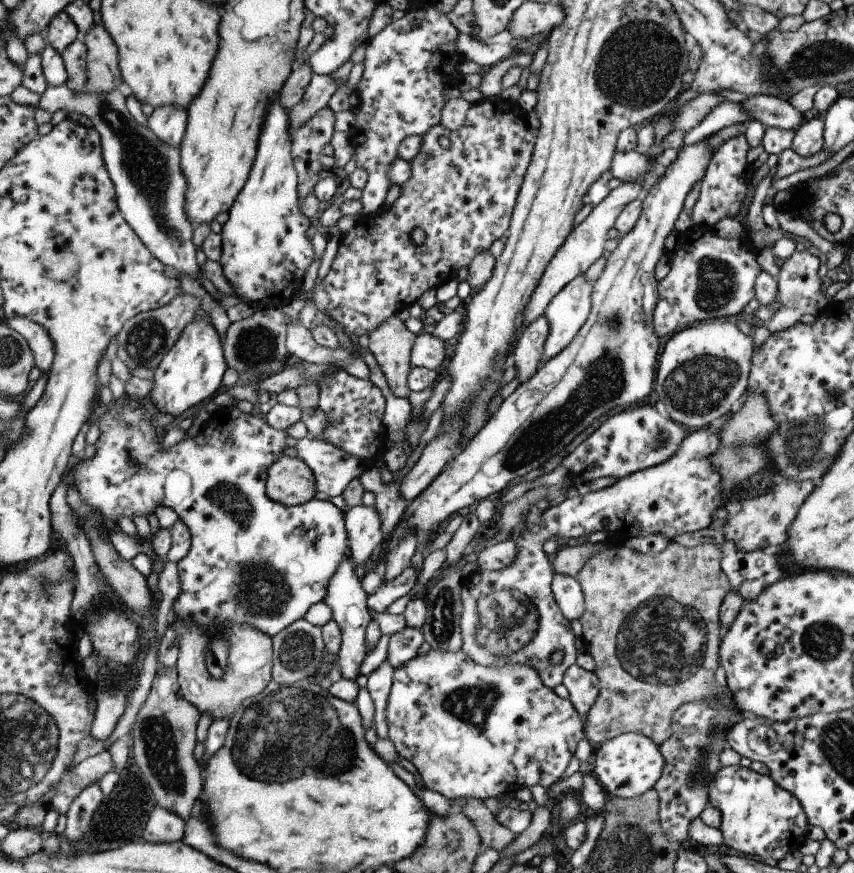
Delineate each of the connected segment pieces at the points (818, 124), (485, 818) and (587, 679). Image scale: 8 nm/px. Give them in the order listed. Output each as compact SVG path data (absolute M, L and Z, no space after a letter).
M815 114L808 116L801 126L797 126L790 144L791 150L799 156L811 156L823 146L823 121Z
M468 797L463 812L476 824L484 848L498 849L503 852L511 842L515 842L517 835L506 826L503 826L481 799Z
M575 663L565 673L562 683L569 689L570 699L575 708L586 718L600 695L597 673L585 670Z

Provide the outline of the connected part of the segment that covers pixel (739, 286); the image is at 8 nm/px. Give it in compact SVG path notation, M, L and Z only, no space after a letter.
M694 229L681 233L669 256L669 271L658 284L659 298L655 303L653 323L659 338L666 339L693 324L709 319L727 318L747 310L746 304L754 297L754 282L761 270L755 259L757 252L746 233L738 239L724 239L710 231L702 235L701 232L695 234Z

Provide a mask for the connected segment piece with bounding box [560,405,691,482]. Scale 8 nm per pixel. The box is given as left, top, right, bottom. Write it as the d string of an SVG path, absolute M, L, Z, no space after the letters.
M653 405L632 406L604 420L560 465L567 467L571 474L579 476L581 482L597 478L620 481L670 459L689 434L690 430L669 417L661 416Z

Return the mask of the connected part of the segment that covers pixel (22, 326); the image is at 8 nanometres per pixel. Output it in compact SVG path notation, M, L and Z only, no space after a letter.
M25 317L16 318L8 324L25 337L33 351L35 367L40 370L41 376L47 375L56 357L56 342L51 338L49 331L42 324Z

